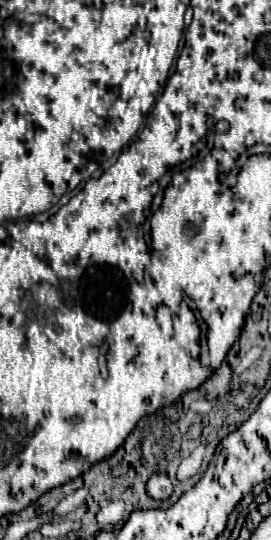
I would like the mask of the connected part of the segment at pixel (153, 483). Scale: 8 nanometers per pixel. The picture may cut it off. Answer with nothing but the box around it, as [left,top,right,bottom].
[146,475,172,499]

